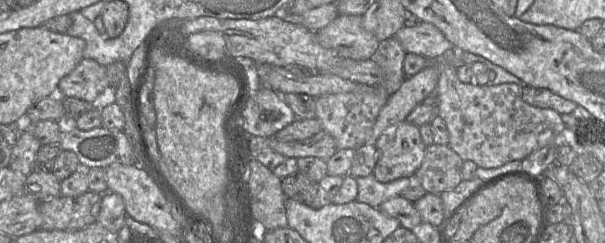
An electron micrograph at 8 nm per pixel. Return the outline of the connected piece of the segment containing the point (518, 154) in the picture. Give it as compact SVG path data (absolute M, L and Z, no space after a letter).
M440 60L438 65L438 115L446 123L449 132L448 146L463 161L473 161L482 168L496 168L511 161L522 161L542 147L572 142L561 114L553 109L538 108L526 103L519 85L503 83L489 86L463 83L458 78L457 68Z

